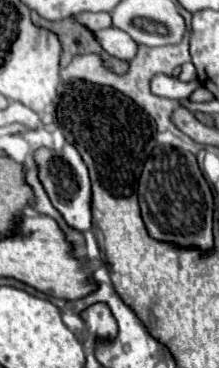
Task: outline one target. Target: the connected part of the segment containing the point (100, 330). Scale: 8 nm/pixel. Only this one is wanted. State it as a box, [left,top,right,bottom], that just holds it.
[78,303,118,343]

